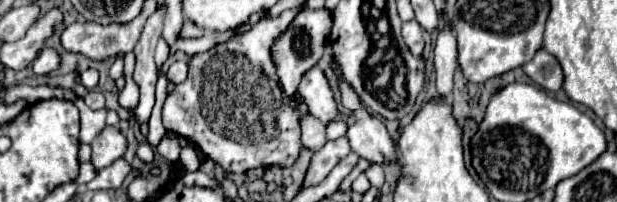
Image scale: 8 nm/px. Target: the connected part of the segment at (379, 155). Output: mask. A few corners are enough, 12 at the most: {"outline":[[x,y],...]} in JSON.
{"outline":[[347,82],[341,102],[355,112],[351,150],[373,164],[397,162],[385,124],[369,116]]}

